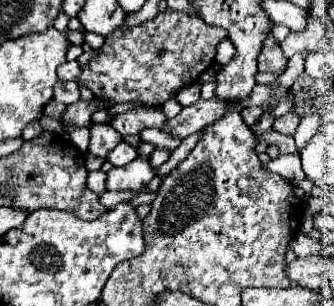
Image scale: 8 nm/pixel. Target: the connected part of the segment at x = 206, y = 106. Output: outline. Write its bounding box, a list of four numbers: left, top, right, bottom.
[162,98,226,138]

